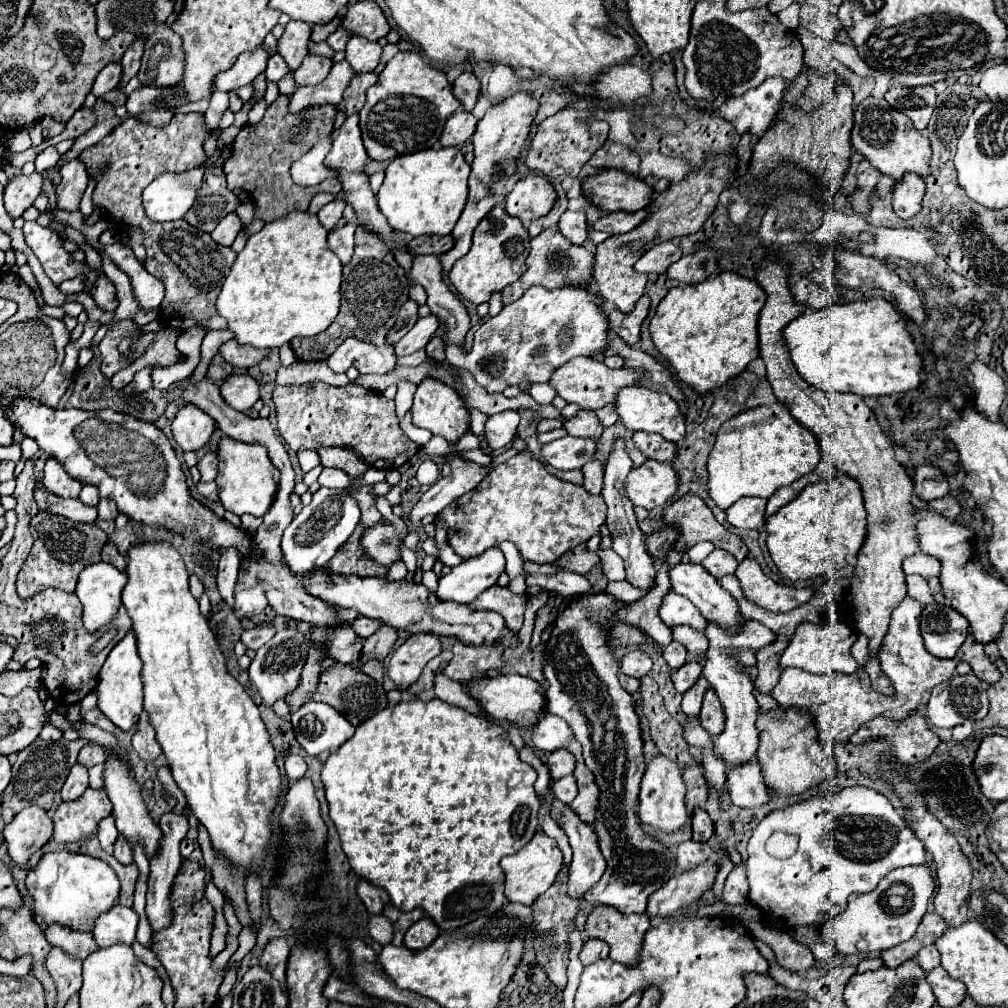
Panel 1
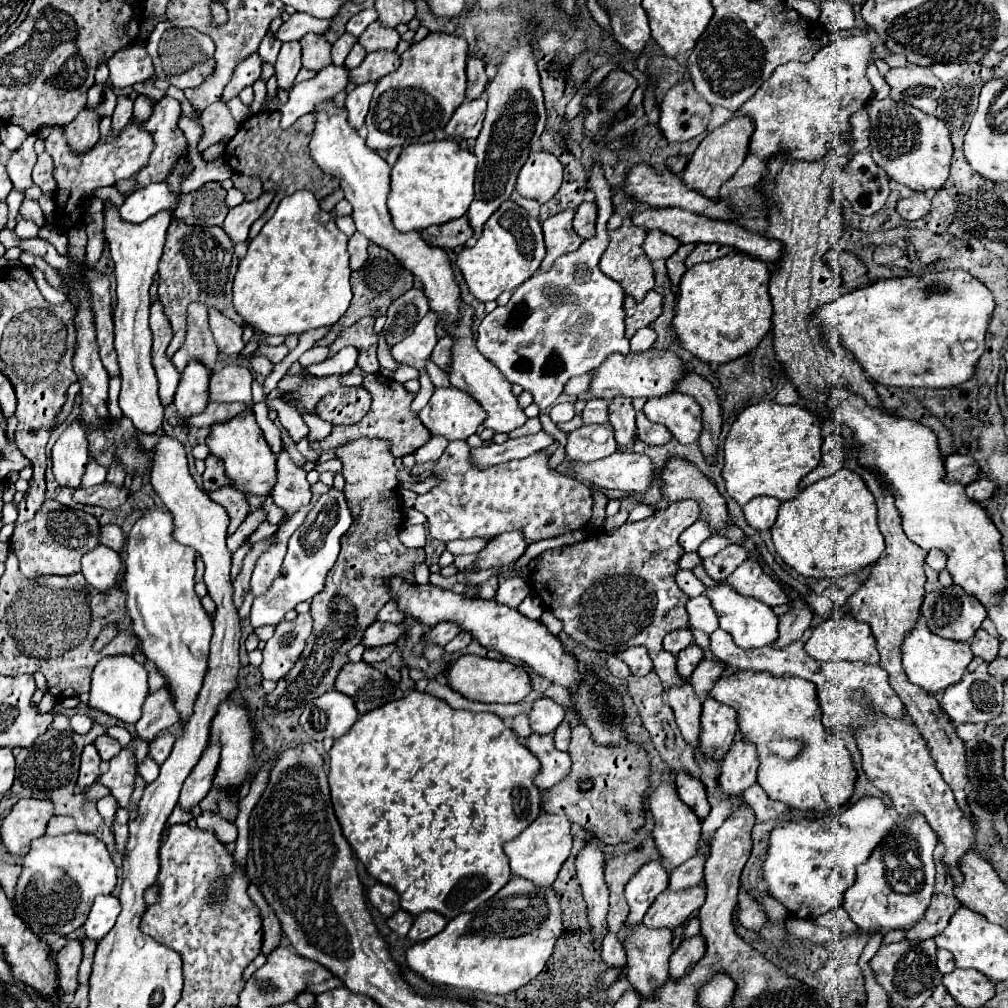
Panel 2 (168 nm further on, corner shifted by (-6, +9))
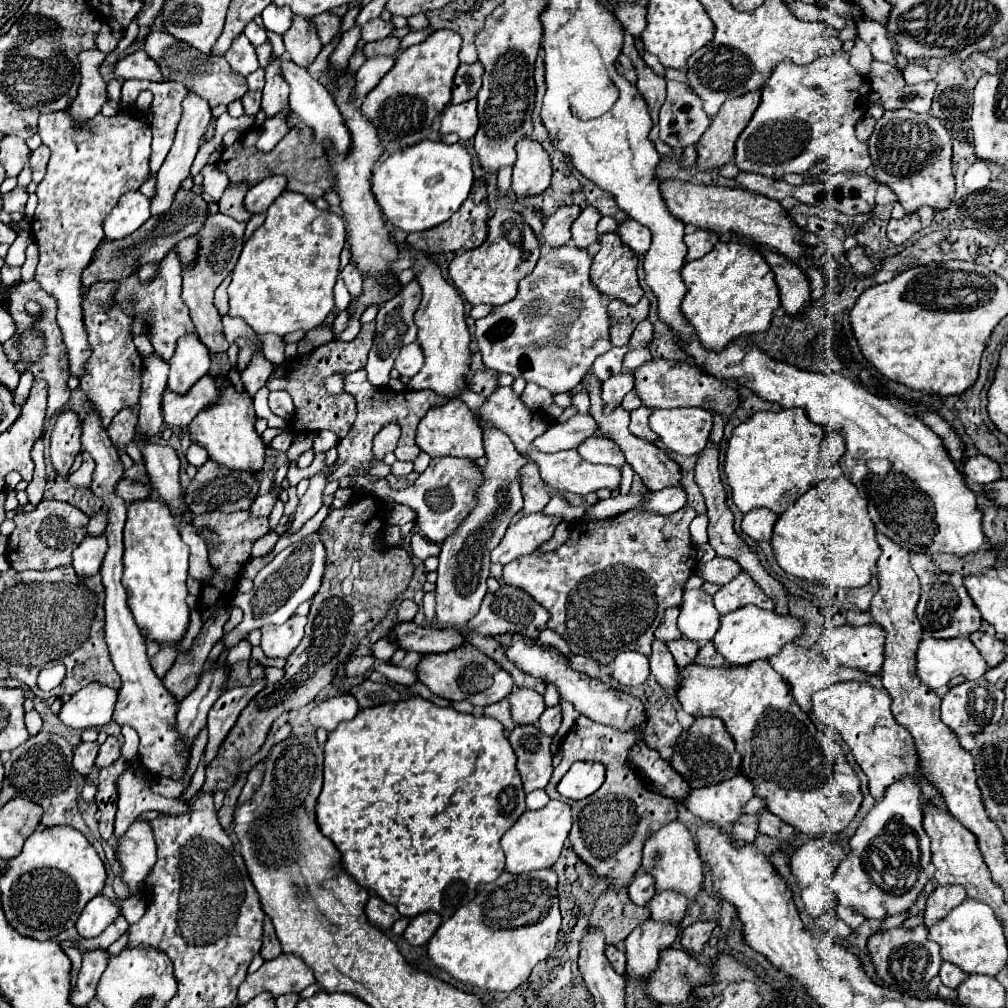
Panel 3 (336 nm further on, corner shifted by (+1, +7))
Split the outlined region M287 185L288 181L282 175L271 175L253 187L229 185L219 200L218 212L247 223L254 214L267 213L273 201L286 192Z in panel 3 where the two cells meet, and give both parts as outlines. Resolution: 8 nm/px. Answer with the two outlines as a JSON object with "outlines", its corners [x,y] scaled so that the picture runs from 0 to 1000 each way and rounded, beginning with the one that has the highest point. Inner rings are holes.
{"outlines":[[[[269,174],[251,186],[246,186],[242,204],[249,212],[265,211],[267,204],[284,190],[286,180],[283,175]]],[[[243,183],[227,184],[221,190],[219,198],[217,198],[216,210],[235,219],[247,220],[252,212],[245,209],[242,204],[245,189],[246,186]]]]}

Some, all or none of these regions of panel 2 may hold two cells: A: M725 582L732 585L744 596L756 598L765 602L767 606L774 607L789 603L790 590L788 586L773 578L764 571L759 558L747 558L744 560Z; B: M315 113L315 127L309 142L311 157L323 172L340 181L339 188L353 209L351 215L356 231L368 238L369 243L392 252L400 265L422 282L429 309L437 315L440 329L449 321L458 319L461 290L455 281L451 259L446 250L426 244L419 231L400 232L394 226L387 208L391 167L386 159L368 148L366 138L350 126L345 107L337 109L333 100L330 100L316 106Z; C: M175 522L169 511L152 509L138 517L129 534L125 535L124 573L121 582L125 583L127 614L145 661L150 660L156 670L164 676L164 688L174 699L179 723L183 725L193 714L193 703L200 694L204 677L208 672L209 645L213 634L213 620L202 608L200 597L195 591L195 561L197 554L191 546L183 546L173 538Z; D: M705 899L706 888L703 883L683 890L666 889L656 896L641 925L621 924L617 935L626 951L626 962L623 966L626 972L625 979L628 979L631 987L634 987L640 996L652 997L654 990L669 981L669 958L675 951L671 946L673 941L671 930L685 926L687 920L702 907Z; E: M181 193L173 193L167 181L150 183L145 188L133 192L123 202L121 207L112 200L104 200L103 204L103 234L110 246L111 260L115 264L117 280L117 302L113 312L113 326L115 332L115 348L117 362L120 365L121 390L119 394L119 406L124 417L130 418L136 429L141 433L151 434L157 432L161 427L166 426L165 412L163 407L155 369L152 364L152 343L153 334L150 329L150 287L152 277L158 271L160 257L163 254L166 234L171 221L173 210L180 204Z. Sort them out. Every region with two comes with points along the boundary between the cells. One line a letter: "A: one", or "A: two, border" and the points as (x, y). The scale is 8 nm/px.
A: one
B: one
C: one
D: two, border (642, 923), (653, 928), (667, 928), (670, 931)
E: two, border (119, 207), (119, 215), (124, 220), (134, 223), (143, 221), (160, 210), (172, 211)

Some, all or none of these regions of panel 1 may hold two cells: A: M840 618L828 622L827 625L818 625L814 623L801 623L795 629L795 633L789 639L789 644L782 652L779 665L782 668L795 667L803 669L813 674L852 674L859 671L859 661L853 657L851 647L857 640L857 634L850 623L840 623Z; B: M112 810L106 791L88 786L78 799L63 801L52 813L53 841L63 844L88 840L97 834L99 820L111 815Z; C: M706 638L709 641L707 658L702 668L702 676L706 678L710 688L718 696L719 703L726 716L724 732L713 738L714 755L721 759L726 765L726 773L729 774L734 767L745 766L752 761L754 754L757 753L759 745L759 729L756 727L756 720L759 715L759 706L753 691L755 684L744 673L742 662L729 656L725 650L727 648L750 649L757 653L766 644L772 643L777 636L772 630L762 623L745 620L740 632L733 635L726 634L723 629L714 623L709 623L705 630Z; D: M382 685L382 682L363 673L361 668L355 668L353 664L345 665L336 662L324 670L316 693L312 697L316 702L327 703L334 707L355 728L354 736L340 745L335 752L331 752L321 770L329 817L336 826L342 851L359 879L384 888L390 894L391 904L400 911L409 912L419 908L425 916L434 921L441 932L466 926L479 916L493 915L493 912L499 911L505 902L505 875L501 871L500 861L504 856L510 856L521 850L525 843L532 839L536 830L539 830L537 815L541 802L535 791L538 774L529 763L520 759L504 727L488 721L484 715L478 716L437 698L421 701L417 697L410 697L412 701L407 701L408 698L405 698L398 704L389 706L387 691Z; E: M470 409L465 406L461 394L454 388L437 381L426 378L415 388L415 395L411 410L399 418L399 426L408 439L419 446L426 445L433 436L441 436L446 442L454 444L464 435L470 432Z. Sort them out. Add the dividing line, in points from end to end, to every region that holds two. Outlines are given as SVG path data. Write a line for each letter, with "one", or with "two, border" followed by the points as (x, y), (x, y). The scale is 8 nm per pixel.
A: one
B: one
C: one
D: two, border (388, 706), (362, 721), (355, 728)
E: two, border (411, 410), (412, 421), (416, 425), (427, 429), (433, 435)

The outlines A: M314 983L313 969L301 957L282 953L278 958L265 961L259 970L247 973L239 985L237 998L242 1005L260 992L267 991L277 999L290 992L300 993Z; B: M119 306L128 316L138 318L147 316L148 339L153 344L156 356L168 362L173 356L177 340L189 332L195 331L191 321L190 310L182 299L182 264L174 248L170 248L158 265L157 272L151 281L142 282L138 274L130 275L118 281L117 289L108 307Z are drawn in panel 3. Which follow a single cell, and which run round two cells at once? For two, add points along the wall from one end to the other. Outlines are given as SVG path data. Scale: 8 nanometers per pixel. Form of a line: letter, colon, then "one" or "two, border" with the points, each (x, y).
A: one
B: one

